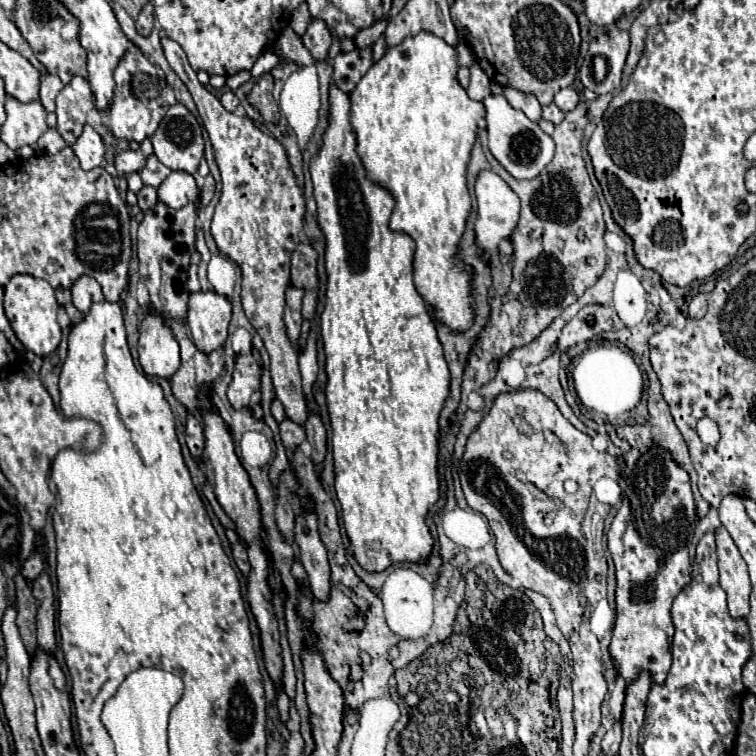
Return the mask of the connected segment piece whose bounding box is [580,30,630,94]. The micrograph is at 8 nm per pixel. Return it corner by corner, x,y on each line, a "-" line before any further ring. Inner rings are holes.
614,30
614,32
608,32
608,34
592,40
590,50
588,50
588,58
584,62
584,68
580,68
582,84
586,88
594,90
596,94
608,94
608,92
618,90
628,48
630,48
630,38
628,38
628,32
624,32
624,30
-
594,56
604,56
606,62
608,62
608,74
602,82
596,82
592,72
586,70
588,60
594,58

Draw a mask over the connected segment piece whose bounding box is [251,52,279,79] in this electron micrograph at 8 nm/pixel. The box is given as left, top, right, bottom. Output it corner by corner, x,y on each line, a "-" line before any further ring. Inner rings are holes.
275,52
262,54
251,69
252,78
257,79
262,75
261,73
270,72
279,63
278,58

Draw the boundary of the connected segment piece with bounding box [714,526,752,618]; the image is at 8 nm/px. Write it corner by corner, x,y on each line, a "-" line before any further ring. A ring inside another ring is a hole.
724,526
714,530
716,534
716,548
718,548
718,568
720,568
720,586
728,594
728,610
734,618
746,618
750,612
748,596
750,596
750,582
746,562
740,556
732,536

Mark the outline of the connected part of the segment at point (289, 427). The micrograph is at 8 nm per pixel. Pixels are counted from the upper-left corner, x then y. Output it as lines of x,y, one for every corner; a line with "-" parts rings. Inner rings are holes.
284,418
284,422
280,422
280,436
286,450
294,450
306,438
304,428
298,422
292,422
290,418

